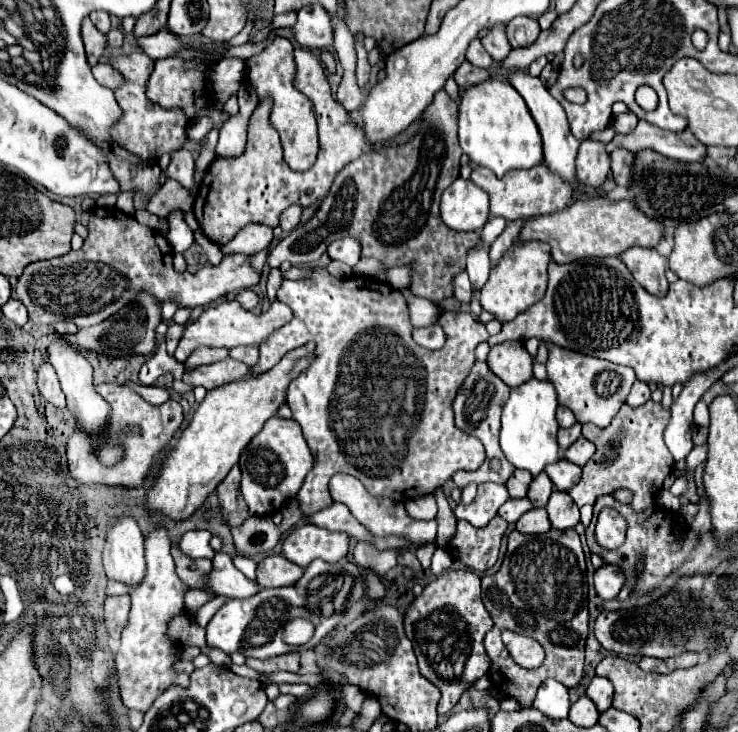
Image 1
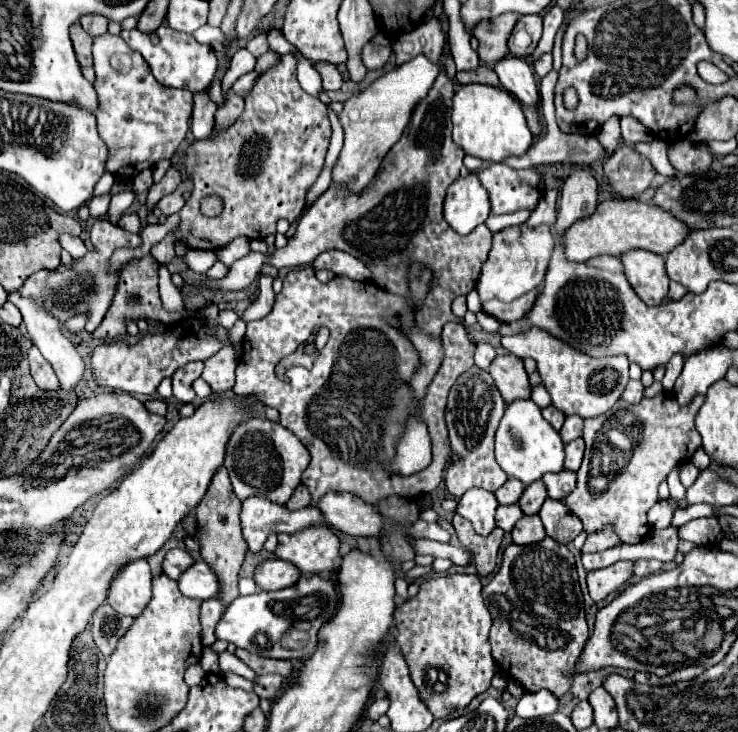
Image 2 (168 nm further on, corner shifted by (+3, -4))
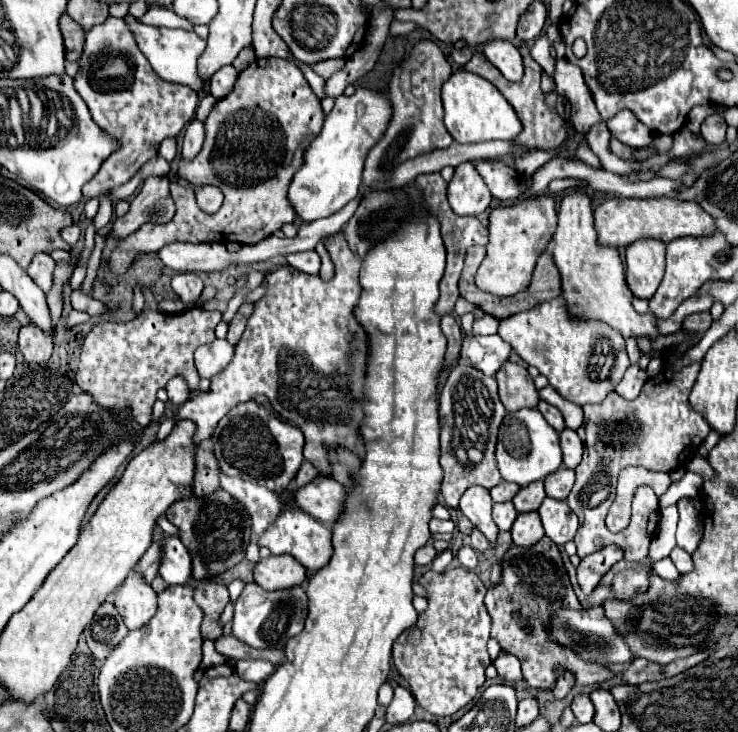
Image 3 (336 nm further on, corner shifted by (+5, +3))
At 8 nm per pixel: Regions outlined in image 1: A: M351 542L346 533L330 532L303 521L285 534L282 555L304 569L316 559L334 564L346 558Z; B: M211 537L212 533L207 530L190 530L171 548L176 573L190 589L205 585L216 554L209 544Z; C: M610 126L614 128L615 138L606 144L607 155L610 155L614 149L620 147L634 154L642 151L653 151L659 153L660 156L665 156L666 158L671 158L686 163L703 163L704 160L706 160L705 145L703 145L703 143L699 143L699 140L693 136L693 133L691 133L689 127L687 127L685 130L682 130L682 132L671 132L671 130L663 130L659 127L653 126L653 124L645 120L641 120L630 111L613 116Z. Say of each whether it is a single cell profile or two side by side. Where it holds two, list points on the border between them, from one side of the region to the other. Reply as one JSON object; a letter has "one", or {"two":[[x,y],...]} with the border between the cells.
{"A":"one","B":{"two":[[177,545],[186,555],[194,558],[211,559]]},"C":{"two":[[639,118],[631,131],[615,133]]}}

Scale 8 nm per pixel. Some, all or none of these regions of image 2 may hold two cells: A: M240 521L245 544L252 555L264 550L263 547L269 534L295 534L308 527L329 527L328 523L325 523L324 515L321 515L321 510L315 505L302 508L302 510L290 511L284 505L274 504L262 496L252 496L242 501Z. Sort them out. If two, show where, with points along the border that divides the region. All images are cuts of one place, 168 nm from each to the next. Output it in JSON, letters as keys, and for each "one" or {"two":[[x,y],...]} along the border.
{"A":"one"}

